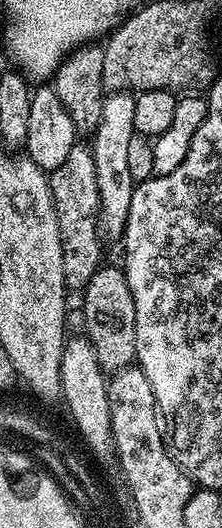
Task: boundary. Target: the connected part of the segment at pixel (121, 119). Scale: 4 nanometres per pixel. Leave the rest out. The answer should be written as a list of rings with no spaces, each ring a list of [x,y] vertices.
[[[129,92],[108,95],[103,104],[103,116],[91,135],[91,149],[95,160],[95,181],[99,184],[101,211],[97,217],[97,229],[106,239],[120,239],[125,233],[127,212],[131,208],[131,196],[135,185],[130,170],[125,170],[125,138],[129,137],[129,114],[135,114],[135,97]]]

